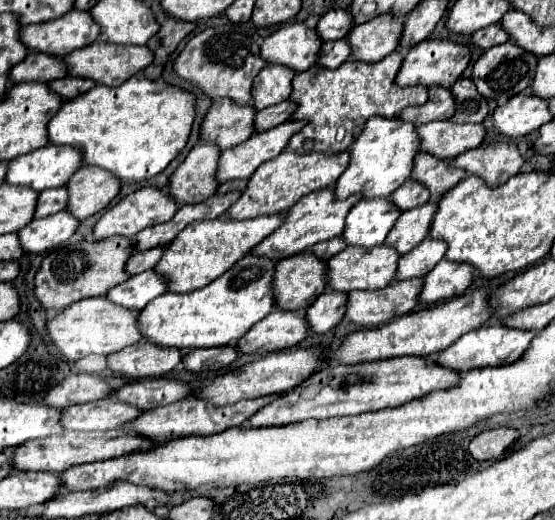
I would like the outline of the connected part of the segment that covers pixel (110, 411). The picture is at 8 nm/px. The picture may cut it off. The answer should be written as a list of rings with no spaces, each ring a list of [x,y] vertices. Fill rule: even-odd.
[[[114,398],[86,402],[68,406],[62,410],[60,424],[64,430],[112,430],[118,428],[130,418],[136,418],[142,410],[134,410],[132,406],[126,406]]]

